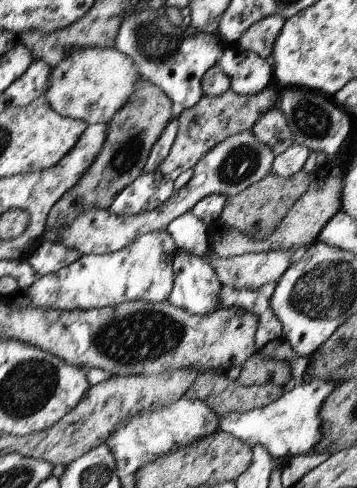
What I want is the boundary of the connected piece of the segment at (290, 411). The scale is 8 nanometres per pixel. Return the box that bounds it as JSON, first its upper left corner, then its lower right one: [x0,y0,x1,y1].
[219,379,340,460]

